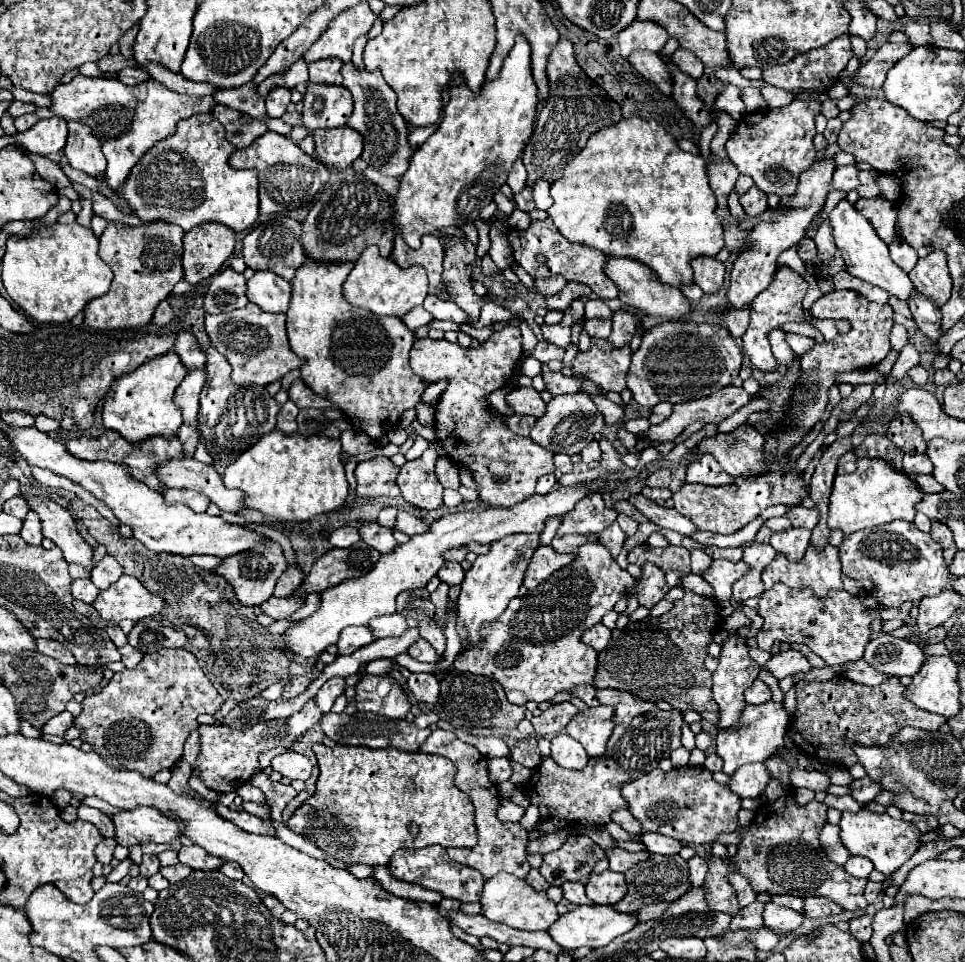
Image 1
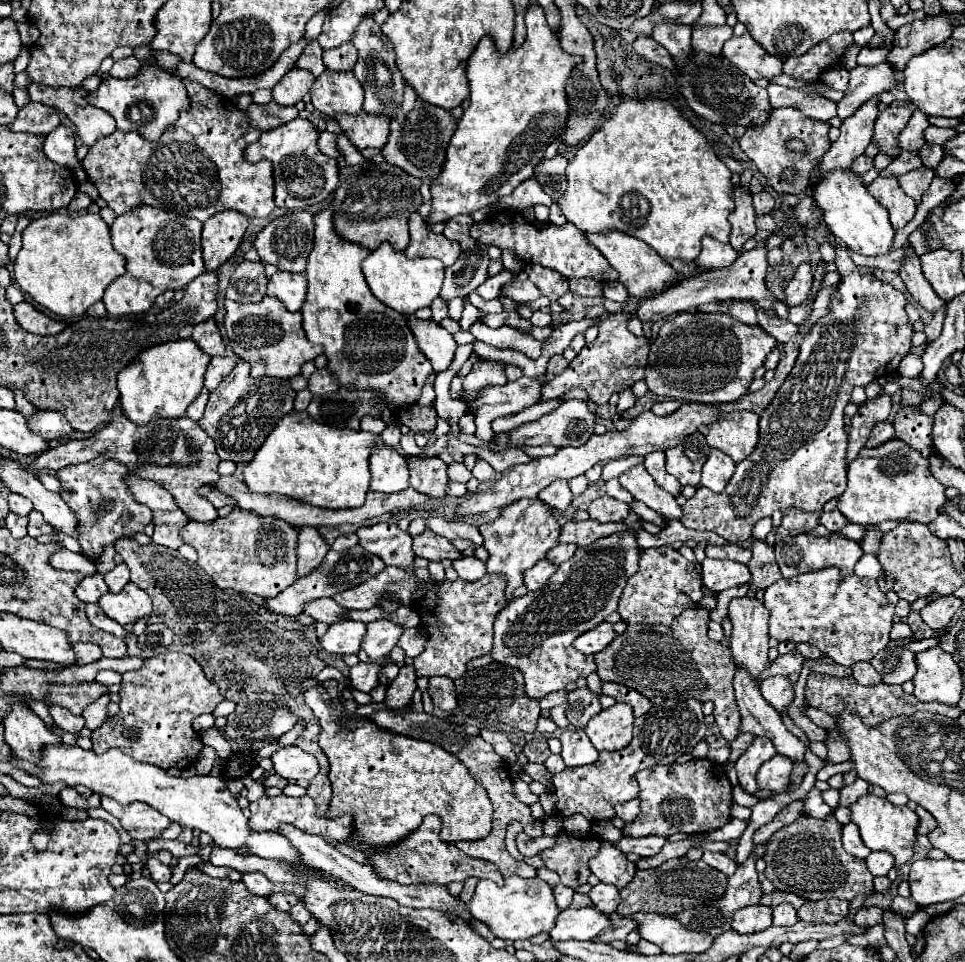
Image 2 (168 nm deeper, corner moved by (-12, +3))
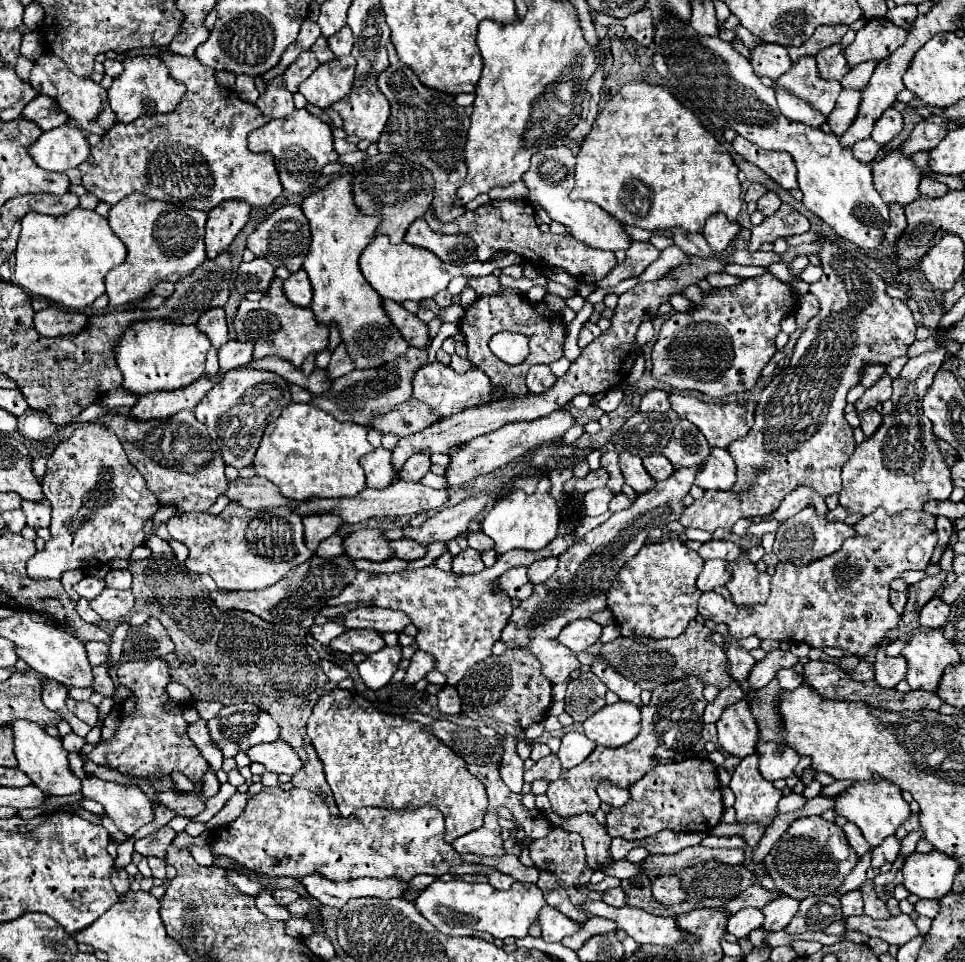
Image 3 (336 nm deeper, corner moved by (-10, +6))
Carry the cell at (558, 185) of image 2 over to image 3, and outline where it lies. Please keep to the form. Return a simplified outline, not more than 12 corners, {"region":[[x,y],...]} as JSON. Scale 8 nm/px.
{"region":[[550,146],[522,176],[528,200],[592,248],[630,236],[598,204],[572,200],[574,152]]}

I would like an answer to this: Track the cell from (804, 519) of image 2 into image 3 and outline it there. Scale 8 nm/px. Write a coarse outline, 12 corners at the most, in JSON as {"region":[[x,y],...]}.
{"region":[[800,486],[786,496],[772,520],[798,514],[814,504],[818,512],[826,512],[826,502],[812,488]]}

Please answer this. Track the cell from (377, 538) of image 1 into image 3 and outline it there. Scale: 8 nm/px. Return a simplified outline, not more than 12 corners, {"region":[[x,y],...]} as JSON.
{"region":[[356,530],[344,540],[350,560],[388,560],[382,530]]}

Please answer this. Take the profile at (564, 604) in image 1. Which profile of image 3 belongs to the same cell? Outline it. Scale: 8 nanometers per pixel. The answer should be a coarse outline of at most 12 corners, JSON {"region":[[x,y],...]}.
{"region":[[678,468],[614,512],[514,608],[500,640],[552,684],[580,668],[558,644],[606,608],[610,580],[648,530],[684,512],[700,468]]}

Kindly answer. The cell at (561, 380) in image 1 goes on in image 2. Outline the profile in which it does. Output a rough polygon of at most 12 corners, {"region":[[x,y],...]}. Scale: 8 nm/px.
{"region":[[554,355],[548,361],[548,371],[560,375],[566,367],[562,355]]}

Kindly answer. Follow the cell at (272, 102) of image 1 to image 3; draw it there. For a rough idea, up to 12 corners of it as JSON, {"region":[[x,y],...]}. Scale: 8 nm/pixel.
{"region":[[310,50],[286,68],[284,82],[290,92],[314,72],[320,62]]}

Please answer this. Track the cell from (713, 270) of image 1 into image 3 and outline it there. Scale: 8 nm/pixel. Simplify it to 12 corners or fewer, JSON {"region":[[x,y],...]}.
{"region":[[722,212],[706,220],[704,238],[722,252],[736,238],[740,224]]}

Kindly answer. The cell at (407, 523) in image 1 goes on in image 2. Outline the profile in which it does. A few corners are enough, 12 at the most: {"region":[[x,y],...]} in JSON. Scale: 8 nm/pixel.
{"region":[[428,517],[426,529],[454,541],[482,545],[478,527]]}

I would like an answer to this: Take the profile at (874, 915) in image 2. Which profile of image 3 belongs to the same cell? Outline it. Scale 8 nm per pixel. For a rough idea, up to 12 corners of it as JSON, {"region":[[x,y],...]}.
{"region":[[858,890],[842,894],[842,914],[862,914],[862,894]]}

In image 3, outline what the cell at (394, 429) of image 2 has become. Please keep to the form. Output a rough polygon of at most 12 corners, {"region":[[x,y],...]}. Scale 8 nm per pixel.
{"region":[[428,454],[406,460],[400,478],[418,482],[430,470]]}

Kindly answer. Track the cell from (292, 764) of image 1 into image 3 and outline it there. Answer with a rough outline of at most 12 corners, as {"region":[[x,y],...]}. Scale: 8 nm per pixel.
{"region":[[282,740],[254,746],[250,762],[292,776],[304,766]]}

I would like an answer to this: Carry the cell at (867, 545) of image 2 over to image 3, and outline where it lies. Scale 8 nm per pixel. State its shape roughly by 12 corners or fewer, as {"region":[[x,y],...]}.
{"region":[[884,508],[840,552],[780,562],[766,604],[704,592],[734,638],[864,658],[896,628],[890,582],[924,570],[934,516]]}

